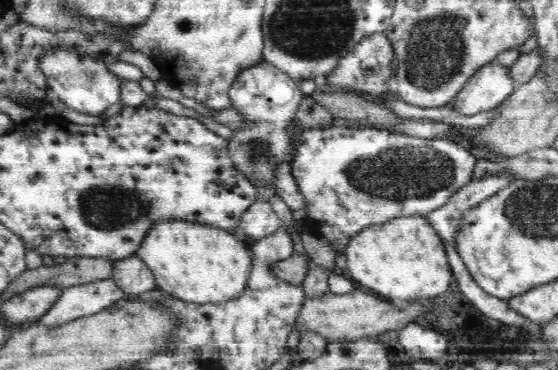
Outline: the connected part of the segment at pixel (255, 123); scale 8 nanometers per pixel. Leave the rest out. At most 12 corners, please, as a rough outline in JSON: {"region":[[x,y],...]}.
{"region":[[265,60],[232,83],[234,167],[276,196],[306,96]]}

